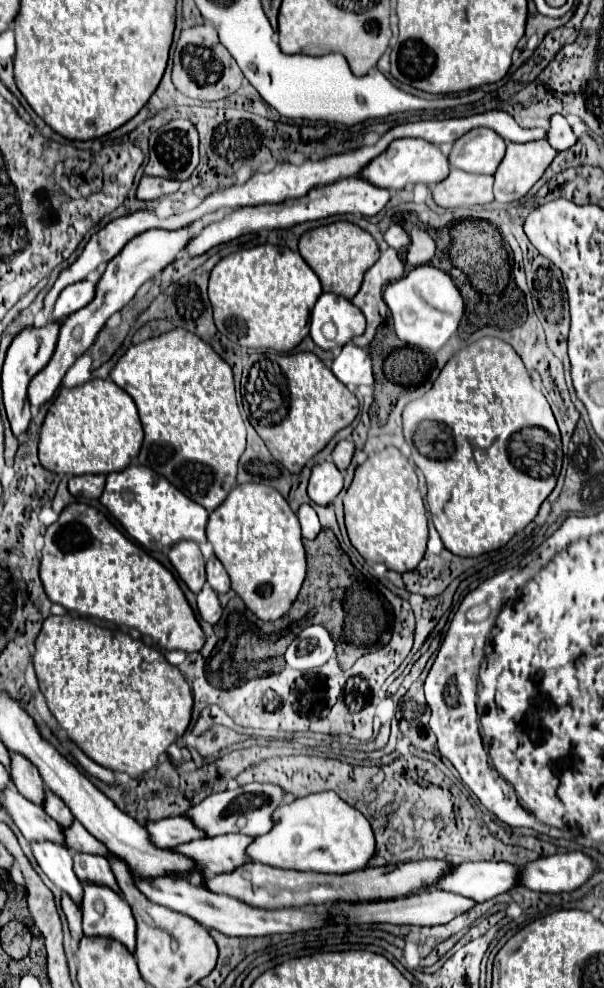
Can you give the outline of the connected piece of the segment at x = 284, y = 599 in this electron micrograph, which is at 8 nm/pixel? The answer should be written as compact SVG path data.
M252 482L232 488L228 498L214 512L210 512L206 536L208 542L214 546L216 558L224 564L232 580L232 590L244 600L248 610L252 610L260 620L276 620L288 612L306 576L306 554L298 518L278 490Z

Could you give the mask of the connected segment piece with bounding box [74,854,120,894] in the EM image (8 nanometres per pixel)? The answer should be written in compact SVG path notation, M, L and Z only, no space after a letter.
M76 854L74 856L74 872L82 882L106 884L108 888L114 888L114 892L120 894L120 888L114 880L114 872L110 872L110 864L106 862L106 858L90 856L90 854Z

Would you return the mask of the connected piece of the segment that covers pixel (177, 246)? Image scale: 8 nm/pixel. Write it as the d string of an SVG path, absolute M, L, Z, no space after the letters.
M186 226L182 230L150 230L150 232L142 232L142 236L134 236L134 240L130 240L126 244L126 248L122 248L122 252L110 260L110 264L106 266L100 282L98 282L98 292L96 292L96 298L82 310L74 312L74 316L68 316L64 322L62 322L62 328L60 328L60 336L58 336L58 344L56 344L56 352L50 360L50 364L38 372L34 376L34 380L30 382L30 388L28 388L28 396L30 396L30 404L34 408L40 408L42 404L46 404L54 392L58 390L64 374L68 372L68 368L76 362L78 356L82 356L90 344L94 342L96 334L100 332L100 328L106 324L106 320L122 310L128 302L132 302L134 294L138 292L140 286L144 286L146 282L154 280L166 266L170 266L176 256L180 252L184 252L186 244L196 236L194 232L194 226Z

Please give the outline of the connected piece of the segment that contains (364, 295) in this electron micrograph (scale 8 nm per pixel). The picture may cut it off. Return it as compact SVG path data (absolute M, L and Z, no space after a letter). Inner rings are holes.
M388 248L380 256L380 260L366 272L360 292L352 298L352 304L360 308L362 314L366 316L366 332L352 340L356 346L366 348L372 342L376 328L386 320L386 312L388 312L388 306L382 298L384 286L392 280L402 278L402 274L404 274L404 264L394 248Z

